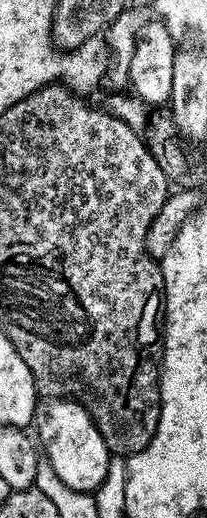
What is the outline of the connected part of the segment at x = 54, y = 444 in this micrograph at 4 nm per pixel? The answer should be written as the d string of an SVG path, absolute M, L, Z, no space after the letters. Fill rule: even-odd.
M73 397L46 399L43 404L36 411L36 439L45 462L52 465L56 476L71 489L89 493L97 491L112 458L104 437L100 437L100 429L96 429L85 407Z

